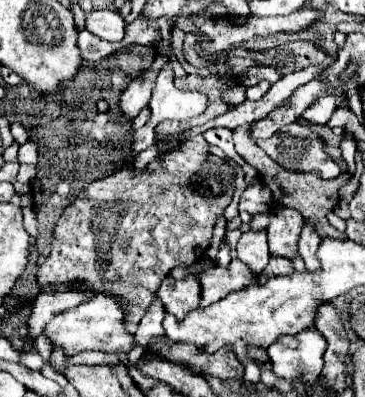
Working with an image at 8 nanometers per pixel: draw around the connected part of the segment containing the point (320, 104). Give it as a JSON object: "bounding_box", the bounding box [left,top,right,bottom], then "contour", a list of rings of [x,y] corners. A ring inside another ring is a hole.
{"bounding_box":[302,94,336,124],"contour":[[[328,94],[328,96],[322,96],[320,100],[316,100],[304,114],[302,118],[312,122],[312,124],[326,124],[330,120],[330,116],[334,114],[336,110],[336,96],[334,94]]]}

